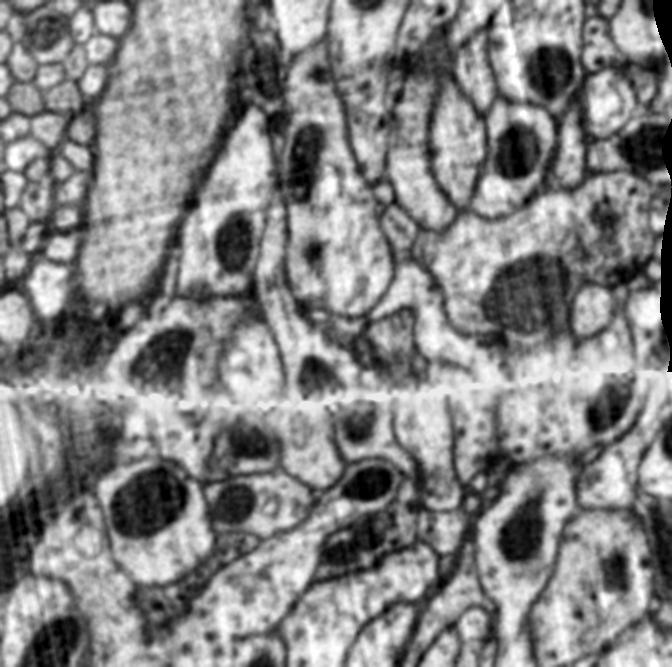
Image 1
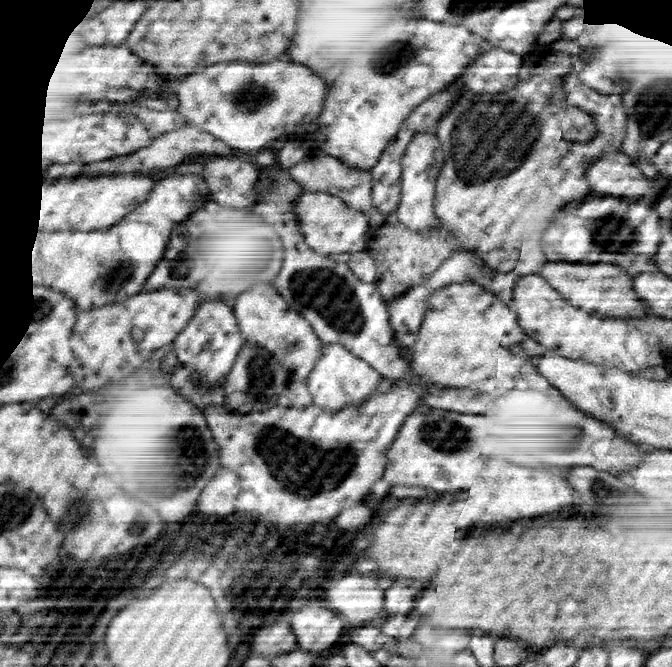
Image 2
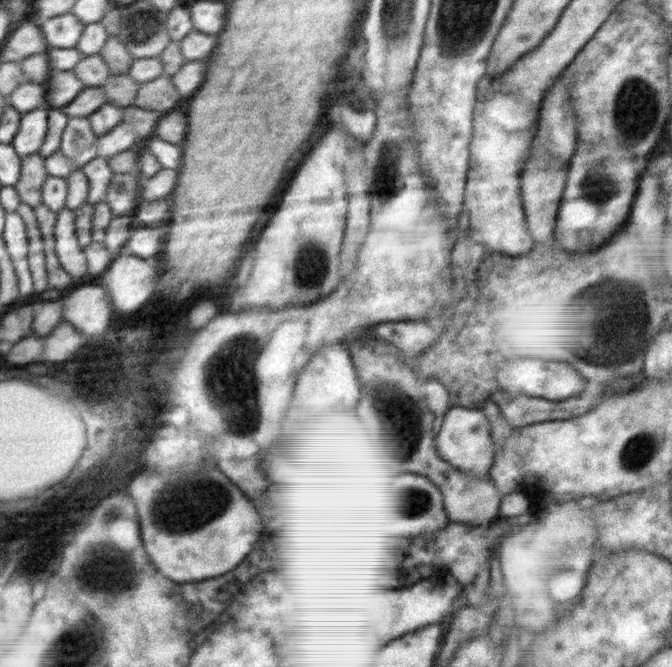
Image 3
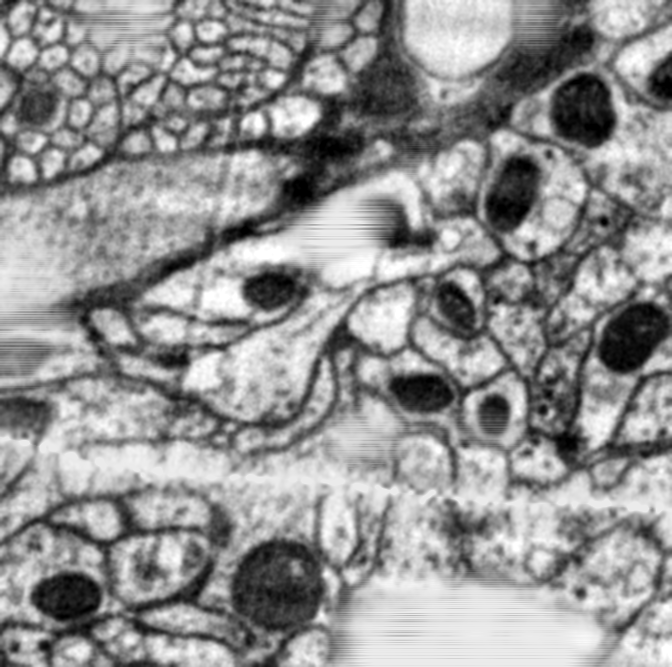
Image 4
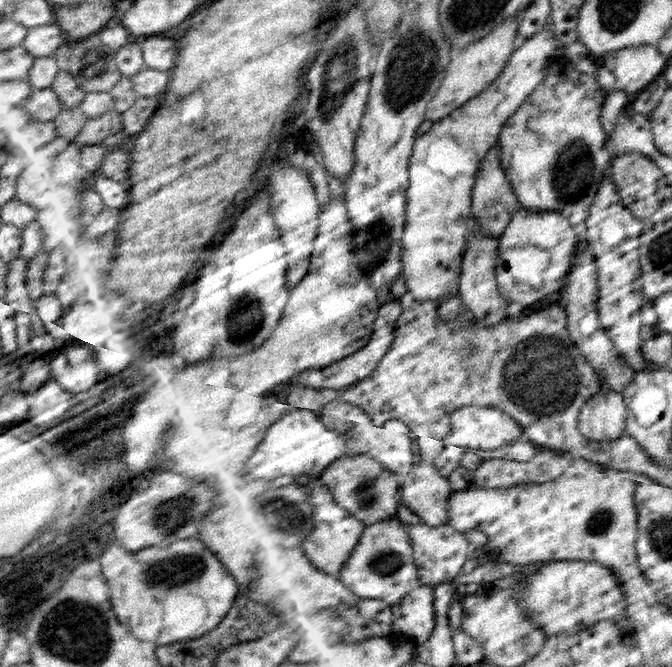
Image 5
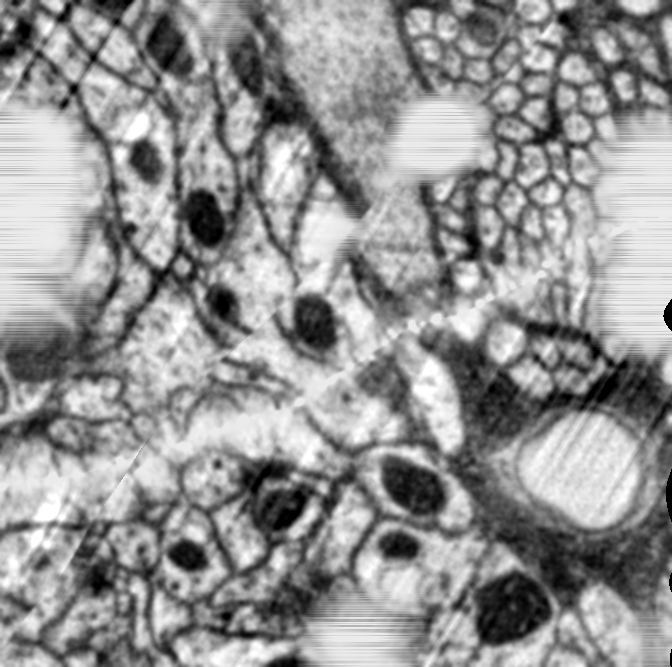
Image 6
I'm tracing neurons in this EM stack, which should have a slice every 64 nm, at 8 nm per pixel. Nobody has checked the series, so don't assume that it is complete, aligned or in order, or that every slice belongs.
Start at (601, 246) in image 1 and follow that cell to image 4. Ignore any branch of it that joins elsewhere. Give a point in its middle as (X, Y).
(268, 575)

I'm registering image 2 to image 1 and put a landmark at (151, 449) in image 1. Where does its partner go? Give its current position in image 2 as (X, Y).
(225, 477)

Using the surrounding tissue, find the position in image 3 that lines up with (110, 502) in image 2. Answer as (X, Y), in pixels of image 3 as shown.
(127, 547)

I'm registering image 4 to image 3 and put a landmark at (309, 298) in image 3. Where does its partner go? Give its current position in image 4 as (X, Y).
(296, 292)

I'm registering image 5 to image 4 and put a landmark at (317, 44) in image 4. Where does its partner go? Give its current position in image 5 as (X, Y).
(41, 360)

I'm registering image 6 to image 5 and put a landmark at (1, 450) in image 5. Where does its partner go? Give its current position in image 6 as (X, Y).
(584, 424)

